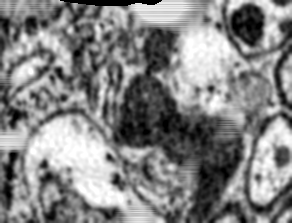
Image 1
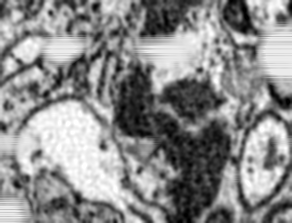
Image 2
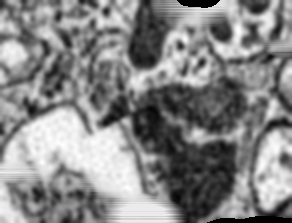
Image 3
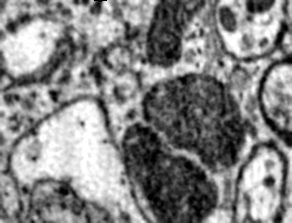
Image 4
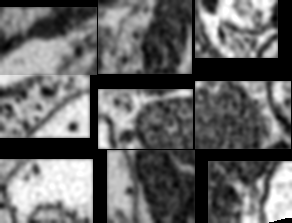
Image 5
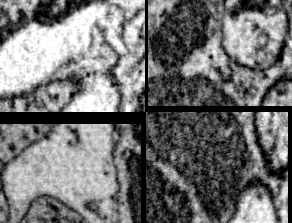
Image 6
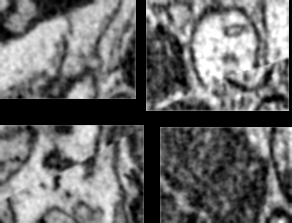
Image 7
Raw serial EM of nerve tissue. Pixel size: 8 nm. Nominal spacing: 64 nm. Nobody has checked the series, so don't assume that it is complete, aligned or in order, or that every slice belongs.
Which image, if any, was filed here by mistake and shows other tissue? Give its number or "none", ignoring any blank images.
none

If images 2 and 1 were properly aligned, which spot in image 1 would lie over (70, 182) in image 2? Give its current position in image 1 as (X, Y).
(78, 196)

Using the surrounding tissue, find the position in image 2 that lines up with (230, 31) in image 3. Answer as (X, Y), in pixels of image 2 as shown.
(243, 22)

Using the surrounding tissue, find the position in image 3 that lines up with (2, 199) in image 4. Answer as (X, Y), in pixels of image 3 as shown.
(23, 194)

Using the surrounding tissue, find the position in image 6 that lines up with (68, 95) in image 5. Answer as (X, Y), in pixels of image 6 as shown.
(74, 97)

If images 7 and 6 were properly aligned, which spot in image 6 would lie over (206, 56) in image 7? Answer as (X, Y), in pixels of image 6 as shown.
(236, 34)

